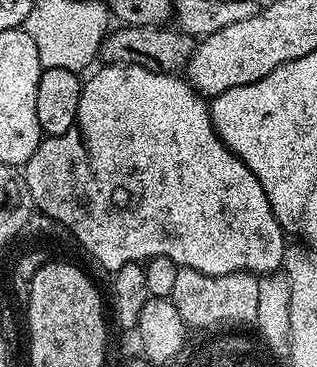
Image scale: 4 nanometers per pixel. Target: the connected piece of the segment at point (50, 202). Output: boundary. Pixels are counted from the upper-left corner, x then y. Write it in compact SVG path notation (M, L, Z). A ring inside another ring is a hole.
M105 64L101 68L102 70L94 69L88 75L90 78L84 79L75 124L71 124L67 132L46 137L39 148L35 148L35 156L31 156L31 160L23 167L25 183L33 197L34 207L57 222L58 227L67 222L69 228L77 231L80 237L75 241L76 245L81 248L89 246L85 254L89 258L97 254L97 258L101 258L99 266L102 271L116 272L119 268L141 264L155 256L167 256L167 260L171 260L178 268L188 268L211 276L223 276L231 272L264 276L280 271L281 261L285 258L286 232L275 218L275 212L271 210L271 204L267 200L267 192L263 192L263 184L257 179L255 172L251 172L251 168L247 168L247 164L243 164L239 156L229 151L215 132L209 115L209 102L184 77L176 73L161 73L160 70L151 70L145 66Z

